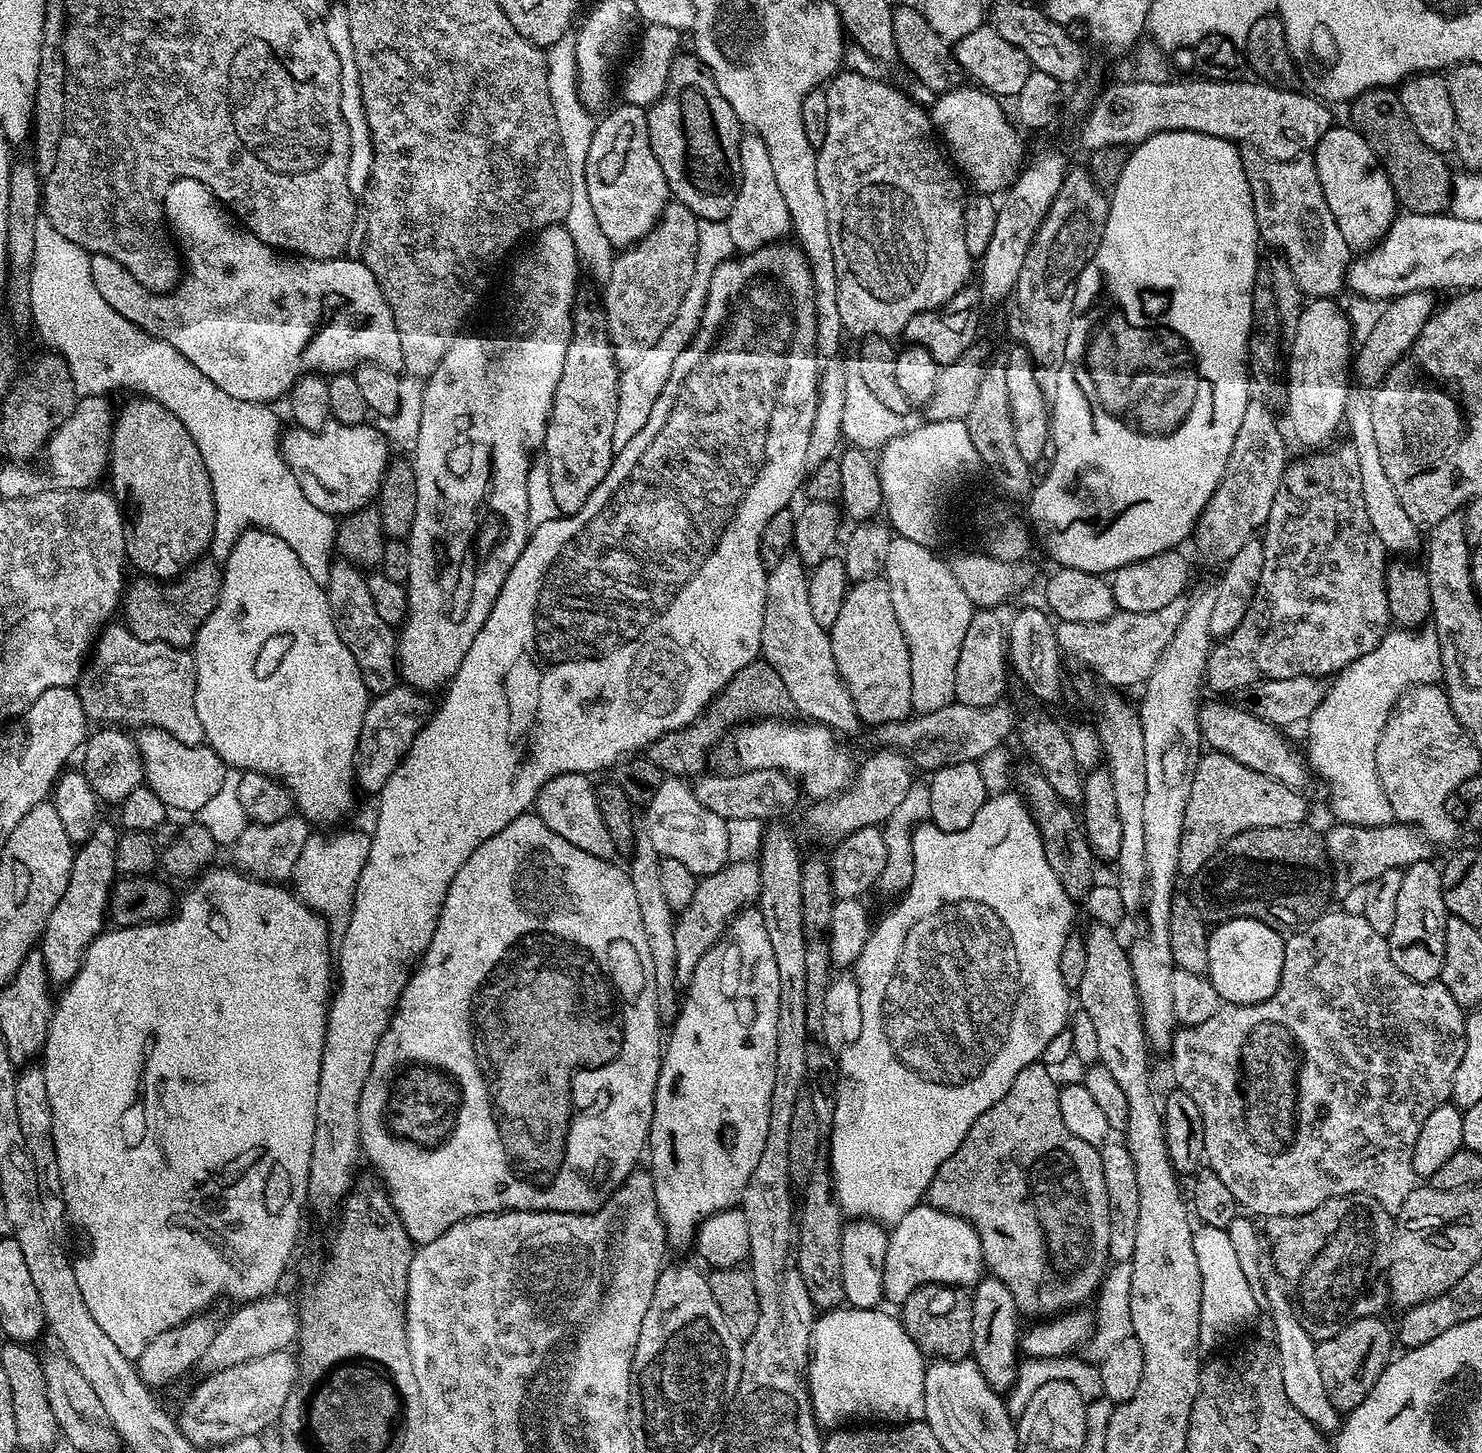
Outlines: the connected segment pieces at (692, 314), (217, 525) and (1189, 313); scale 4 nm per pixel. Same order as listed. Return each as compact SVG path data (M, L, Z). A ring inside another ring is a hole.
M706 220L700 224L698 230L698 246L696 247L696 261L694 262L694 278L682 298L682 306L674 314L674 318L662 330L662 338L634 362L634 366L623 369L620 385L618 386L618 419L614 421L614 442L613 449L620 449L646 426L646 418L650 418L650 410L654 410L654 402L662 394L662 386L670 378L670 370L678 358L678 354L686 345L692 343L696 336L696 331L702 318L704 303L708 297L708 287L713 270L718 267L723 260L731 260L734 256L734 249L730 242L730 230L727 223L719 220Z
M46 218L37 222L37 234L34 237L34 262L30 274L30 306L32 321L37 330L44 332L44 340L53 353L65 360L70 370L70 378L76 387L77 397L104 396L115 388L129 388L129 393L147 396L156 400L186 430L190 430L190 438L194 438L194 446L198 446L198 454L202 454L202 462L206 462L206 470L210 474L210 482L214 490L214 538L210 556L213 560L224 561L234 550L238 538L250 528L261 528L286 542L294 554L298 554L298 562L310 570L310 578L325 586L330 582L330 566L334 559L336 546L337 517L331 512L318 510L310 498L302 494L302 486L298 486L298 478L286 466L284 456L280 452L282 427L280 420L271 412L271 407L246 402L242 398L234 398L226 394L226 390L214 386L194 362L186 358L186 354L178 354L170 342L161 336L151 336L144 328L134 326L102 294L98 294L98 286L94 286L94 278L90 274L92 256L85 248L70 242L70 238L62 238L58 230Z
M1159 132L1127 153L1125 168L1110 192L1108 217L1098 250L1076 280L1070 338L1066 338L1066 358L1060 367L1056 395L1050 404L1052 465L1044 481L1033 487L1027 501L1027 519L1038 533L1039 543L1040 540L1044 543L1049 558L1057 560L1055 563L1059 567L1111 574L1122 566L1154 554L1179 549L1180 543L1193 535L1199 516L1226 470L1238 426L1250 401L1248 335L1252 332L1252 287L1258 263L1256 244L1258 233L1250 182L1246 182L1240 148L1233 141L1197 132Z

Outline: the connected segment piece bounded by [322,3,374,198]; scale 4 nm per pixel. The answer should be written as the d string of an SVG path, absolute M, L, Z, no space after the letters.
M333 3L322 20L322 27L326 38L334 46L334 54L338 54L340 67L340 105L342 118L350 130L350 166L348 167L348 185L353 197L363 197L368 191L368 182L372 178L374 166L374 150L370 138L370 126L366 122L366 110L362 106L362 86L358 78L358 58L354 58L354 42L350 42L350 18L348 9L343 3Z

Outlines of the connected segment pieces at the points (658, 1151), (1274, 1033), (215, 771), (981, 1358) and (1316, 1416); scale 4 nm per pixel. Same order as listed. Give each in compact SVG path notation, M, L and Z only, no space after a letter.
M749 906L736 913L715 948L702 954L702 962L694 970L691 980L687 981L688 993L683 993L676 1019L671 1025L672 1033L667 1033L666 1043L662 1048L658 1082L654 1094L654 1114L648 1135L647 1155L652 1155L652 1189L658 1202L658 1214L664 1219L664 1234L669 1245L693 1243L696 1229L707 1216L718 1214L727 1208L735 1208L743 1201L746 1182L750 1182L750 1174L754 1174L754 1166L758 1166L758 1158L762 1154L762 1146L766 1146L766 1130L770 1126L770 1094L774 1090L774 1054L778 1054L778 962L774 958L774 949L770 946L770 934L766 934L766 926L762 922L759 911Z
M1326 910L1314 922L1293 931L1285 939L1282 978L1273 996L1257 1004L1221 1003L1220 1009L1210 1014L1206 1022L1177 1027L1172 1037L1170 1057L1172 1076L1176 1079L1174 1084L1194 1098L1202 1113L1207 1167L1222 1178L1230 1194L1234 1194L1237 1205L1241 1209L1249 1208L1244 1210L1256 1218L1306 1214L1331 1196L1348 1196L1352 1192L1372 1196L1389 1210L1400 1209L1402 1202L1406 1202L1406 1198L1418 1186L1412 1165L1418 1130L1422 1130L1422 1122L1430 1118L1430 1110L1449 1103L1454 1073L1458 1070L1458 1062L1462 1062L1462 1050L1466 1050L1466 1012L1452 997L1450 990L1439 982L1423 984L1414 982L1414 978L1406 978L1406 974L1394 966L1385 936L1372 929L1370 922L1366 922L1359 911L1332 911Z
M141 727L137 732L140 733L135 733L134 739L144 763L147 787L152 788L169 809L199 813L200 808L222 790L226 765L213 748L186 746L186 742L178 742L178 738L166 734L161 728Z
M991 1274L976 1283L972 1292L972 1309L974 1310L974 1342L971 1359L975 1360L986 1382L995 1392L1007 1393L1015 1380L1018 1363L1018 1349L1022 1344L1021 1313L1016 1311L1014 1294L1006 1290L1006 1282Z
M1272 1274L1264 1280L1264 1296L1267 1310L1272 1311L1272 1328L1276 1331L1274 1343L1278 1350L1278 1362L1282 1366L1282 1386L1286 1386L1286 1398L1302 1414L1302 1418L1310 1421L1315 1428L1325 1434L1332 1434L1342 1423L1341 1413L1326 1398L1326 1388L1322 1386L1322 1374L1318 1371L1317 1341L1302 1326L1300 1317L1294 1311L1292 1298L1280 1277Z

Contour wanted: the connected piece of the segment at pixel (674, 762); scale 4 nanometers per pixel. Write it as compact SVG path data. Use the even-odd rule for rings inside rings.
M757 658L750 662L750 666L742 666L742 670L730 678L728 685L708 703L699 718L690 722L690 726L662 734L662 738L654 741L646 749L646 757L669 777L696 778L705 771L704 763L707 762L712 747L741 722L784 718L792 711L792 702L786 694L786 686L782 686L782 678L778 678L778 670L774 670L774 666L767 664L763 658Z

